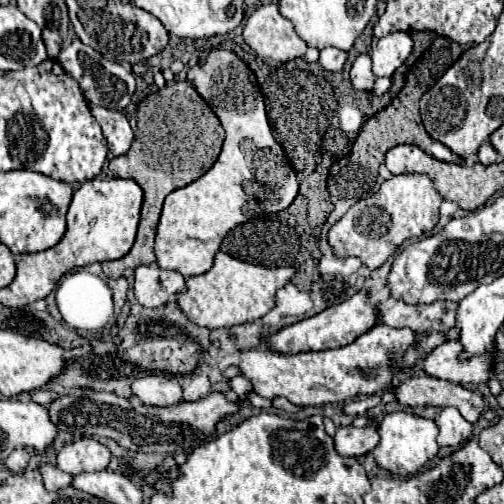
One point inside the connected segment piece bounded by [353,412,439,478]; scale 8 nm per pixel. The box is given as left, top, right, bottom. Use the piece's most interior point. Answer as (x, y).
(408, 442)

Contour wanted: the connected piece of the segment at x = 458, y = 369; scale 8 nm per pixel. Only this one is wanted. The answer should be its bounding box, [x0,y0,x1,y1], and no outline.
[417,340,491,384]

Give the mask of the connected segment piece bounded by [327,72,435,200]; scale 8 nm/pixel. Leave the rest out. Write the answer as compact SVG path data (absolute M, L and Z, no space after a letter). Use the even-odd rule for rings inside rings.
M411 72L407 76L407 82L405 82L403 90L391 102L391 106L383 108L379 114L371 116L361 126L361 132L359 132L359 136L357 136L357 140L355 140L355 144L353 144L349 156L347 156L349 162L335 162L331 166L329 180L327 180L327 188L329 188L329 194L331 194L333 200L339 200L339 198L359 200L359 198L369 196L371 194L371 188L377 182L377 170L379 170L379 166L385 160L385 152L391 150L393 146L399 146L399 144L415 144L415 146L423 148L423 152L433 154L435 140L425 132L423 122L421 122L421 116L419 116L419 100L421 100L423 92L425 92L425 86L419 80L415 82L415 74Z

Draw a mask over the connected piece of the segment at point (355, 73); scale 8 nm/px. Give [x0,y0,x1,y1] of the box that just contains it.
[351,54,375,90]

